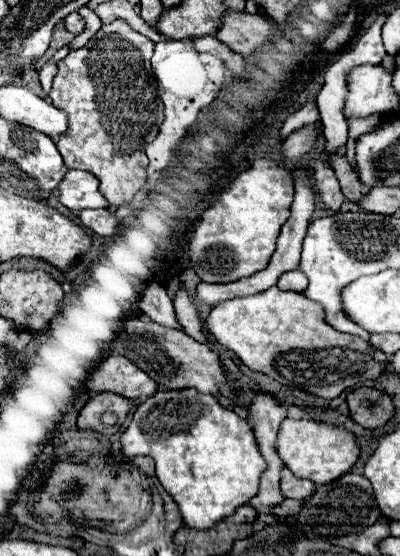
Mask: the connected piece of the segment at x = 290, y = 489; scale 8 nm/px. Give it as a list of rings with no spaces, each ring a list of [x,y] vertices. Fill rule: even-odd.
[[[287,468],[281,470],[281,480],[279,480],[279,488],[281,488],[281,494],[285,498],[295,498],[295,500],[305,500],[315,484],[311,480],[303,480],[303,478],[297,478],[295,474],[291,474]]]

